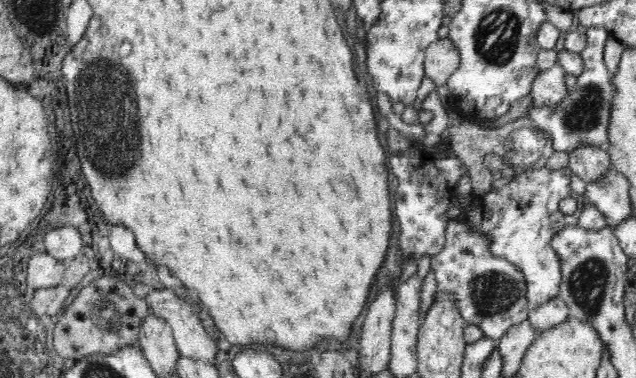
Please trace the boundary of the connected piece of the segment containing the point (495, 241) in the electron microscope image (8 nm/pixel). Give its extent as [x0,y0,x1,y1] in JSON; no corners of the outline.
[464,168,584,309]

